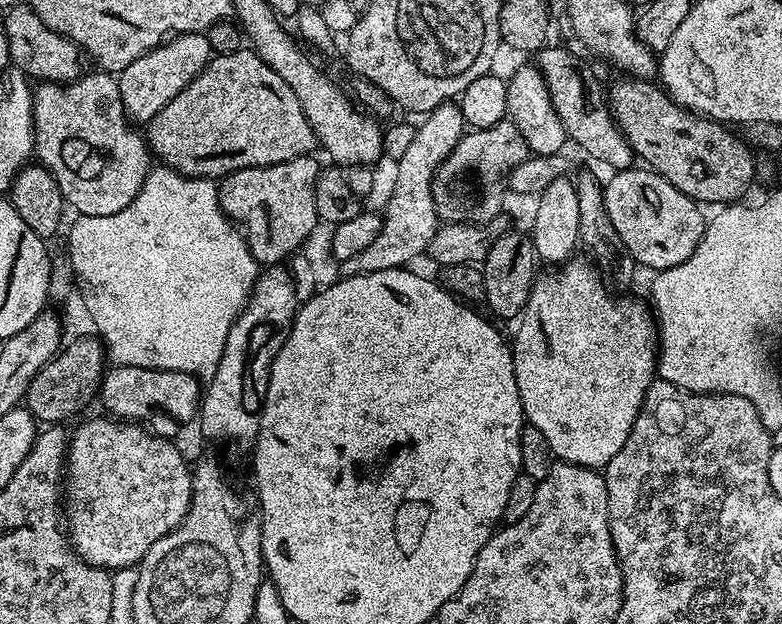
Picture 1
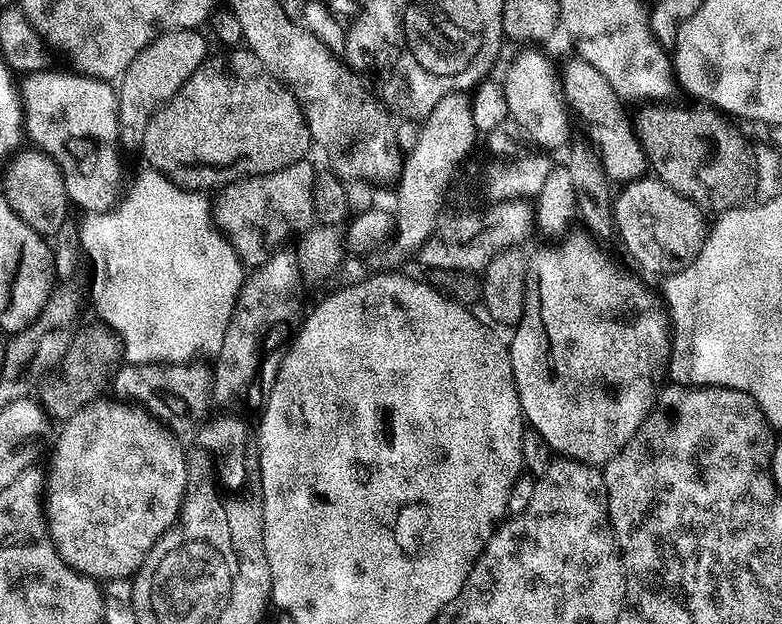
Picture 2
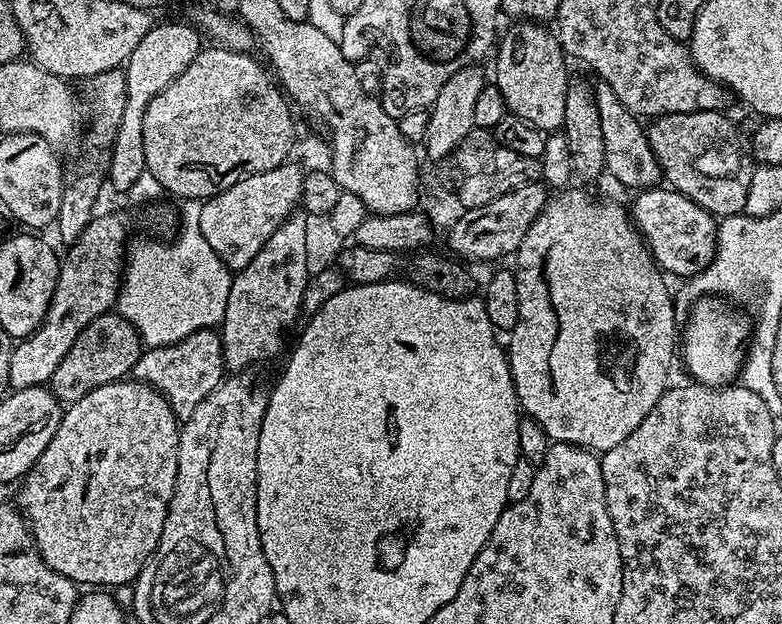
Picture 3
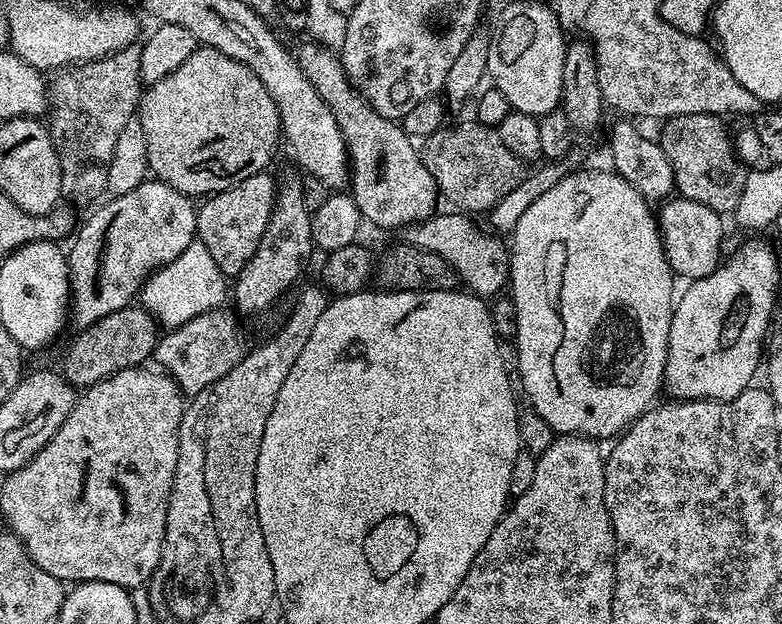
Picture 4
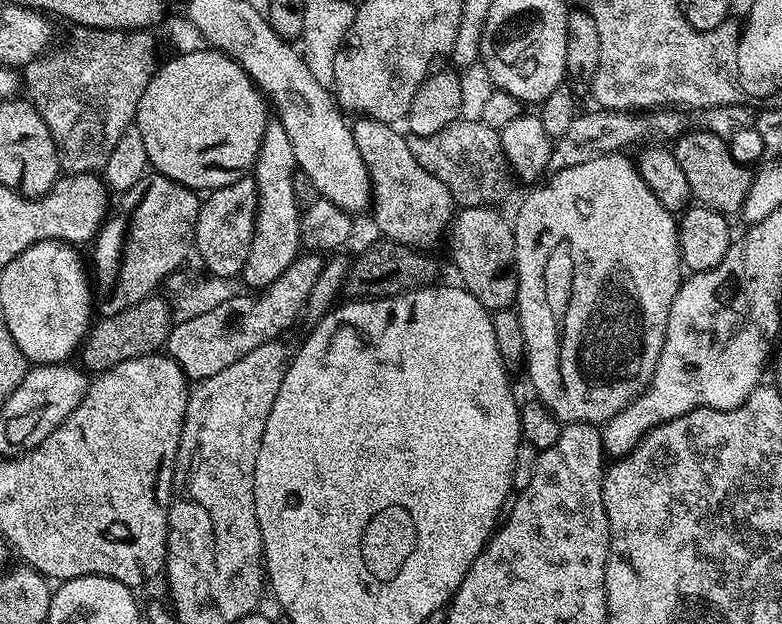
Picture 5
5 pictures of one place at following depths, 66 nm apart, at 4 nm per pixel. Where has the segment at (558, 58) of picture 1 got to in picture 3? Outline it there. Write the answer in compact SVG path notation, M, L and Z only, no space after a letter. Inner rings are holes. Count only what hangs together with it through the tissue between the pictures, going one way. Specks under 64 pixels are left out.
M602 82L595 85L598 118L602 118L602 142L606 146L604 166L607 175L613 176L624 188L655 188L661 183L662 173L658 158L654 158L654 150L650 150L650 142L641 117L635 116L622 102L618 102L618 94L610 90Z

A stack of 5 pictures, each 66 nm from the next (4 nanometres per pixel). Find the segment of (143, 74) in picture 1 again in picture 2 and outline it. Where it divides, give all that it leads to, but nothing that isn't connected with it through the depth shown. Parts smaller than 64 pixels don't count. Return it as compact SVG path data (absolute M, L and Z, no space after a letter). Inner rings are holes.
M176 28L173 32L161 32L130 62L118 81L116 101L118 102L118 126L120 127L121 149L139 149L144 142L146 126L153 114L161 108L181 86L194 74L198 65L210 55L203 31L195 28Z

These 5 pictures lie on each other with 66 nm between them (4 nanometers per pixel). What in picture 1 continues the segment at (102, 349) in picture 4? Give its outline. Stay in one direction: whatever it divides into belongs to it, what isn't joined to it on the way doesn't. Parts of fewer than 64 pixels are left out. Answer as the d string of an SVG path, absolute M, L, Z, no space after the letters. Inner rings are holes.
M95 335L80 336L63 345L53 360L30 382L26 407L44 426L56 426L68 420L83 404L88 404L99 393L100 382L106 371L106 349Z

